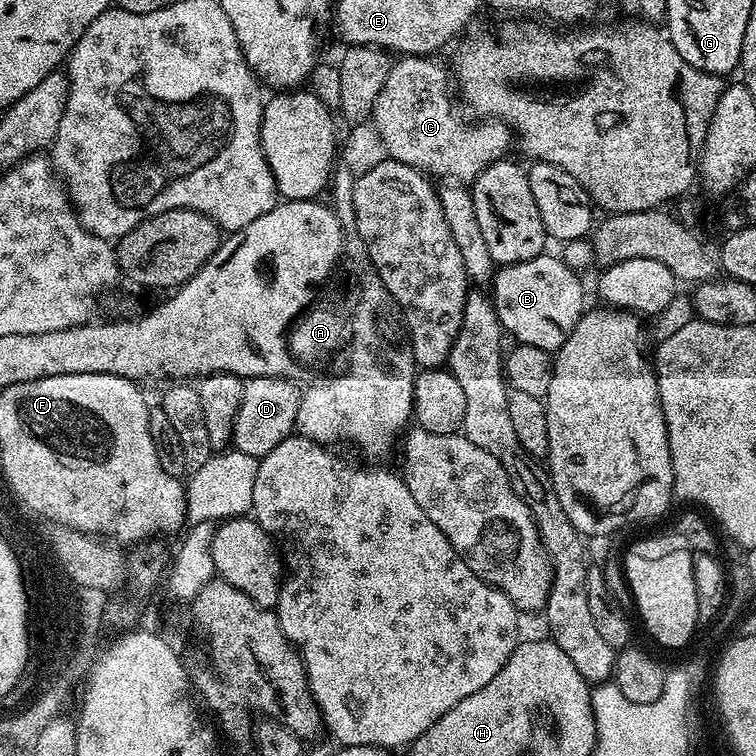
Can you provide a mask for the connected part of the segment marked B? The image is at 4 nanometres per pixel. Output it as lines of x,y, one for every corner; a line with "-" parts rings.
541,254
530,258
526,262
503,265
495,273
490,285
490,295
492,305
496,308
496,313
500,319
500,327
505,333
508,332
513,337
515,343
526,346
538,346
538,350
546,350
553,354
559,352
566,342
566,338
574,330
574,326
586,311
584,304
584,288
580,285
580,280
571,272
569,265
561,259
559,255
548,256

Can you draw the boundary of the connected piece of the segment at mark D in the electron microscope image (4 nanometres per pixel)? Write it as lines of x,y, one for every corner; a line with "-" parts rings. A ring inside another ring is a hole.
275,376
249,377
245,381
242,402
232,427
232,444
240,453
263,459
270,450
280,445
296,428
298,406
302,392
291,380

